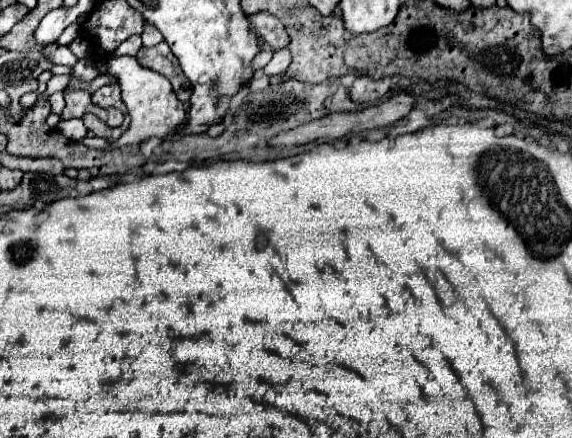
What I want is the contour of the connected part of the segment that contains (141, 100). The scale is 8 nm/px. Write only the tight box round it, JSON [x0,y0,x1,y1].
[78,57,186,149]

